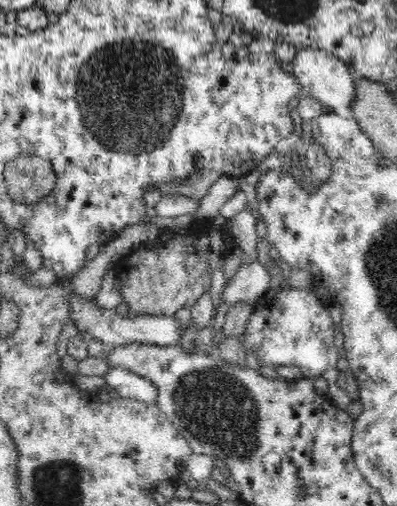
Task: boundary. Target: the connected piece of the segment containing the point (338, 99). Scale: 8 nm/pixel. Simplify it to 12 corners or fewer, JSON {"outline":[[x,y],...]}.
{"outline":[[298,48],[292,73],[327,112],[349,118],[355,78],[337,56]]}

